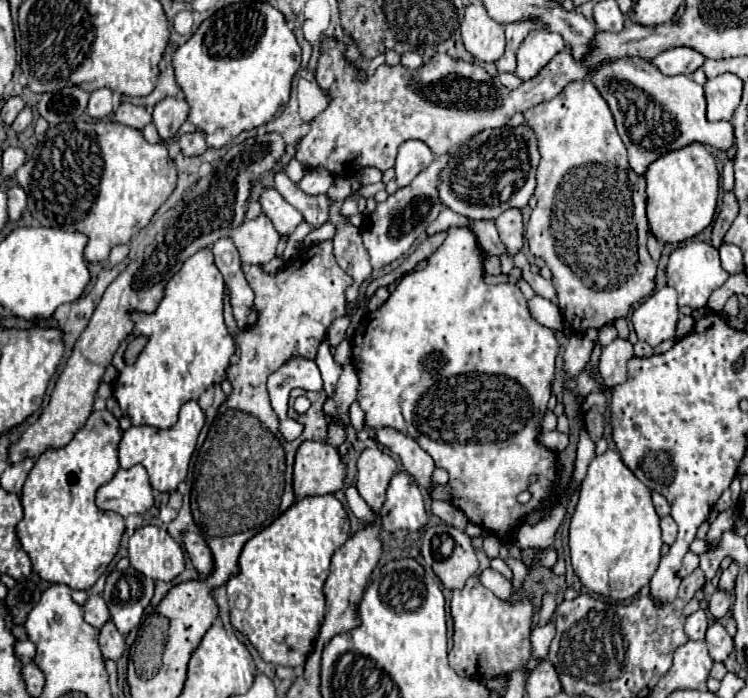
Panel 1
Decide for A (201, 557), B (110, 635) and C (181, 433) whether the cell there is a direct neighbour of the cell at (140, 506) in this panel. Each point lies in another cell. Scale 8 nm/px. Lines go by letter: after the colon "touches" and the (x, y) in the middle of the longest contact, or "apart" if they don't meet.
A: apart
B: apart
C: touches (145, 469)

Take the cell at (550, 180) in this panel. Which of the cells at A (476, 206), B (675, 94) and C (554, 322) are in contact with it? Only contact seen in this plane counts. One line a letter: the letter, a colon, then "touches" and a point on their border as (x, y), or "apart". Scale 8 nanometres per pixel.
A: touches (539, 153)
B: touches (616, 128)
C: touches (562, 315)

